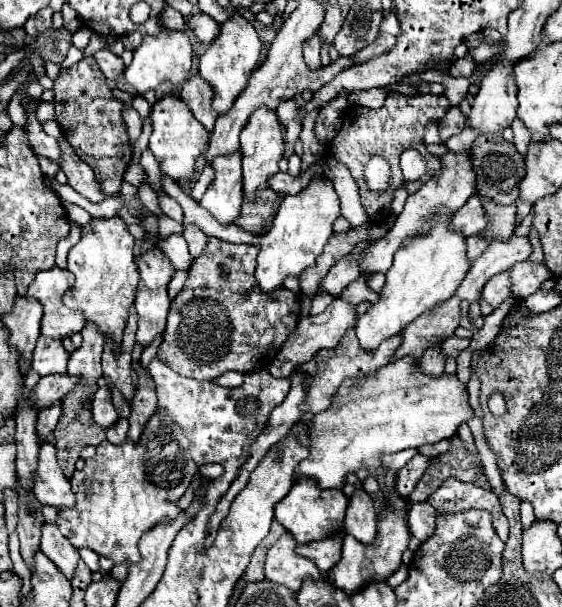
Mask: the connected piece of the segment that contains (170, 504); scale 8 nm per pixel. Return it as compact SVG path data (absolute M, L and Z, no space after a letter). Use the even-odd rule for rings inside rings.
M158 409L154 417L144 425L138 443L126 439L122 445L110 445L104 441L96 447L96 455L86 459L82 471L72 475L72 491L76 503L72 509L58 509L58 521L62 535L80 549L88 547L98 555L110 557L114 563L140 561L138 539L144 531L152 529L162 519L172 519L180 513L176 501L184 495L198 465L190 457L190 441L174 421L162 421Z

